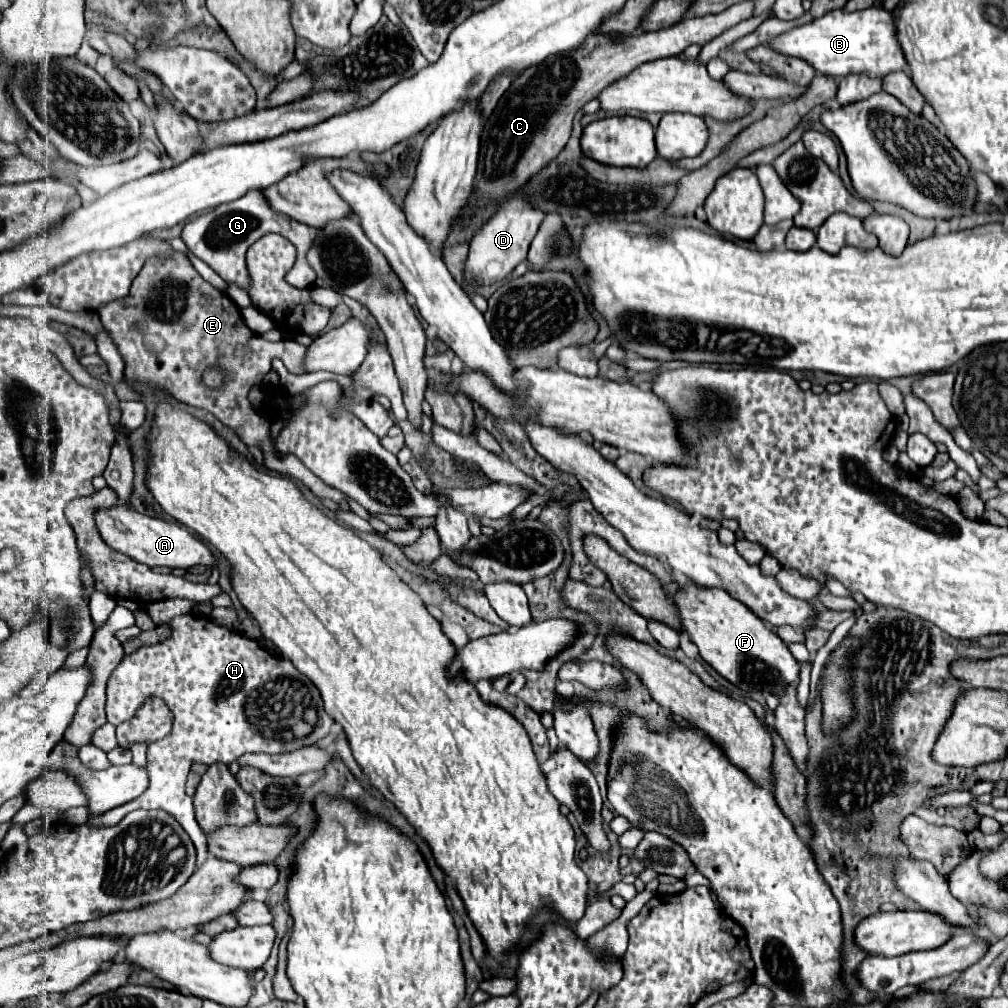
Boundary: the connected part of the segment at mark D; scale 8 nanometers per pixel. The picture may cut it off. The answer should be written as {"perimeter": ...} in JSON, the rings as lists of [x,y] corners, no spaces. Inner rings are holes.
{"perimeter":[[[514,198],[506,204],[502,204],[500,212],[496,212],[496,216],[492,216],[492,220],[486,222],[484,228],[480,228],[476,232],[476,236],[470,240],[470,254],[468,254],[466,266],[464,266],[464,278],[466,278],[464,292],[468,294],[468,298],[480,312],[486,310],[486,298],[478,292],[478,288],[504,280],[520,262],[526,260],[530,242],[536,236],[542,220],[544,220],[544,216],[540,210],[534,210],[522,198]]]}

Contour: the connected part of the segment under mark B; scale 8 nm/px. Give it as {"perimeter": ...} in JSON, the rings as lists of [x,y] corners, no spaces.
{"perimeter":[[[874,6],[850,14],[842,10],[826,12],[822,18],[816,18],[810,24],[778,34],[776,38],[768,40],[766,46],[784,56],[806,60],[816,68],[818,74],[836,78],[862,72],[866,72],[868,76],[886,76],[890,72],[906,68],[906,58],[894,36],[892,14]]]}

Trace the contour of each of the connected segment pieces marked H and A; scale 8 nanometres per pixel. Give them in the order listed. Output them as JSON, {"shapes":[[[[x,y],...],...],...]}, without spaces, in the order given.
{"shapes":[[[[192,612],[174,616],[170,622],[170,638],[166,638],[160,644],[154,646],[142,646],[132,654],[126,654],[124,660],[120,660],[118,668],[110,674],[108,680],[108,700],[106,700],[106,716],[108,722],[118,726],[130,718],[134,718],[136,710],[142,708],[142,704],[148,698],[160,698],[170,708],[174,722],[170,736],[152,742],[148,746],[148,778],[150,786],[142,796],[138,796],[132,802],[126,802],[120,808],[114,808],[100,816],[90,816],[88,822],[94,824],[116,824],[120,818],[124,818],[128,812],[144,808],[144,810],[164,810],[170,816],[178,820],[178,824],[186,830],[186,834],[192,838],[196,852],[198,852],[198,864],[206,860],[206,838],[202,828],[198,828],[198,822],[194,820],[194,808],[192,798],[186,796],[184,784],[186,776],[194,762],[200,764],[214,764],[224,762],[230,764],[238,756],[246,752],[266,752],[266,754],[282,754],[292,752],[302,746],[312,746],[320,738],[324,738],[330,732],[330,726],[334,720],[324,712],[320,692],[310,682],[308,676],[298,672],[294,664],[288,658],[272,656],[266,652],[256,640],[244,636],[238,630],[230,630],[226,626],[216,624],[208,616],[196,616]]],[[[116,504],[112,508],[98,508],[96,528],[102,540],[110,548],[116,548],[116,552],[122,552],[130,556],[132,560],[138,560],[148,566],[170,566],[170,568],[184,568],[184,570],[188,570],[194,564],[204,564],[208,568],[214,566],[214,556],[208,550],[208,546],[200,542],[196,536],[192,536],[186,528],[182,528],[176,522],[166,522],[160,518],[140,514],[128,504]]]]}

